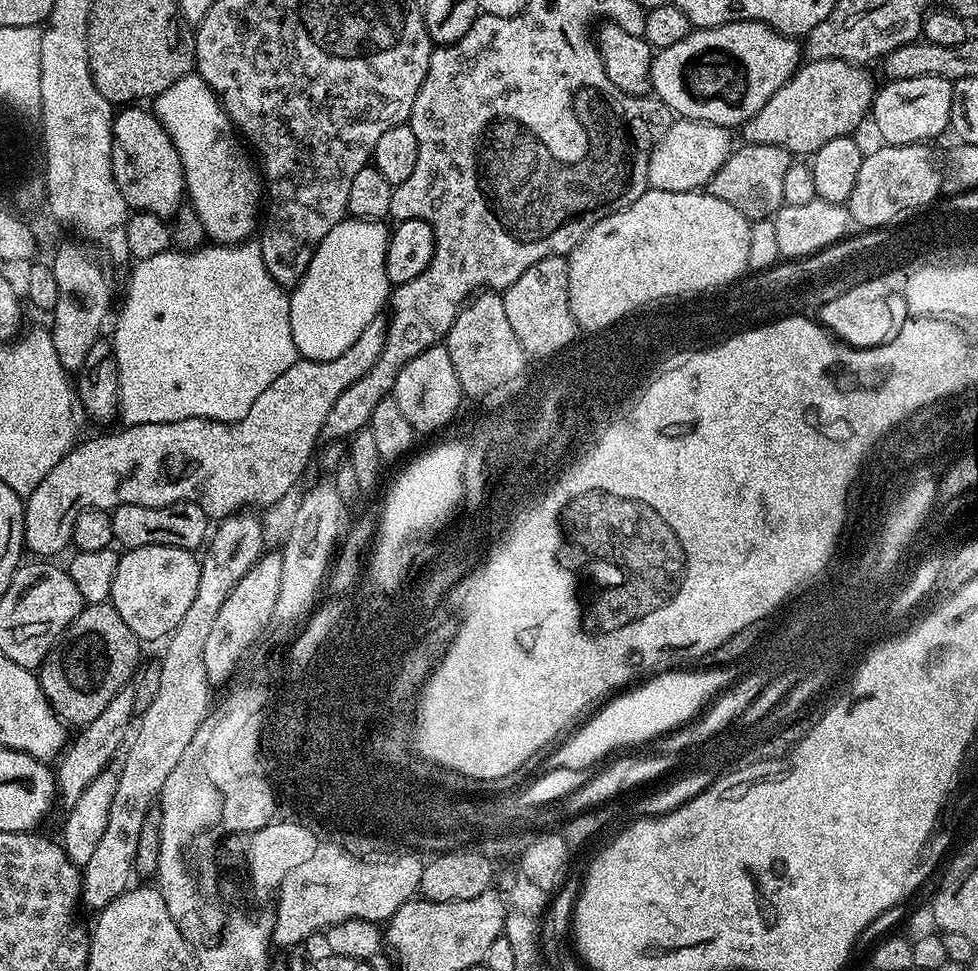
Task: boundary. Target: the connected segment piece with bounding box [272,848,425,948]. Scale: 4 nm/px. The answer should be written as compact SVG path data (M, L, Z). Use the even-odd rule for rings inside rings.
M324 848L324 852L316 852L308 864L303 868L296 868L289 880L284 880L283 896L275 898L274 927L272 930L272 944L280 948L292 948L303 940L311 938L315 932L323 933L334 924L341 924L347 920L370 920L373 922L387 922L391 916L406 901L417 895L422 870L425 861L411 859L400 860L400 864L388 864L388 868L364 868L364 864L352 864L340 848Z

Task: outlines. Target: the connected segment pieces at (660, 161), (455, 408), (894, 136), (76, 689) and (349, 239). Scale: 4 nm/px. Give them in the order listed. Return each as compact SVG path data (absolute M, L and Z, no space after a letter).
M683 118L673 119L671 126L653 143L648 159L648 186L671 192L694 192L703 189L734 150L733 133L727 128Z
M443 343L422 350L418 358L410 358L398 373L390 395L398 402L406 422L410 422L418 434L442 431L459 414L460 403L466 400L458 374L454 374L454 362L450 362L450 354Z
M902 78L888 80L885 85L885 88L883 85L877 91L870 113L871 123L876 123L876 132L881 136L884 144L923 144L932 142L935 136L949 131L953 81L942 78Z
M111 602L81 608L74 622L61 632L64 633L61 636L59 633L38 669L40 685L65 725L83 726L94 722L110 705L110 700L137 675L136 663L140 660L142 644L130 626L122 622L122 614L114 610Z
M345 218L326 238L320 240L314 258L306 274L291 289L290 334L294 334L297 353L306 360L329 360L350 350L350 346L374 322L374 318L385 311L390 300L390 285L386 278L386 246L390 228L379 220Z

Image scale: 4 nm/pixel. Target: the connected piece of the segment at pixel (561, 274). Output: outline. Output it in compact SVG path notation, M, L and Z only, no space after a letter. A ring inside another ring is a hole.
M551 256L550 258L542 258L542 262L534 262L534 266L530 266L530 270L525 270L522 275L519 276L518 282L514 282L509 288L503 289L502 292L504 298L504 305L506 306L506 319L510 321L510 327L514 330L514 335L518 337L518 342L522 345L522 350L524 351L525 357L532 358L532 356L537 356L538 359L547 361L549 358L556 356L566 348L573 345L574 341L577 339L576 332L578 333L578 325L574 314L570 310L570 294L568 293L568 261L562 256Z

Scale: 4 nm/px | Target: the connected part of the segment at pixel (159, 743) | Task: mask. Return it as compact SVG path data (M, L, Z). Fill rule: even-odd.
M245 510L235 516L224 517L215 525L203 549L205 552L200 560L198 594L194 594L190 610L186 610L182 622L178 622L163 645L164 657L158 665L158 694L154 694L154 702L150 702L145 712L139 713L131 737L132 745L130 740L128 753L127 748L123 753L124 765L118 768L120 777L118 790L114 790L114 798L110 802L110 822L106 822L106 831L102 833L102 839L98 841L90 862L86 862L82 870L83 907L101 910L114 902L114 898L128 891L128 879L134 876L142 822L146 822L146 814L157 803L161 790L166 786L166 778L170 778L170 770L174 770L174 766L178 766L180 759L185 756L186 746L190 746L195 731L209 714L210 685L202 654L205 652L206 638L210 635L210 626L214 626L214 618L218 618L218 610L222 610L230 590L234 590L236 583L250 570L250 566L254 566L266 548L264 528L259 518L250 513Z

